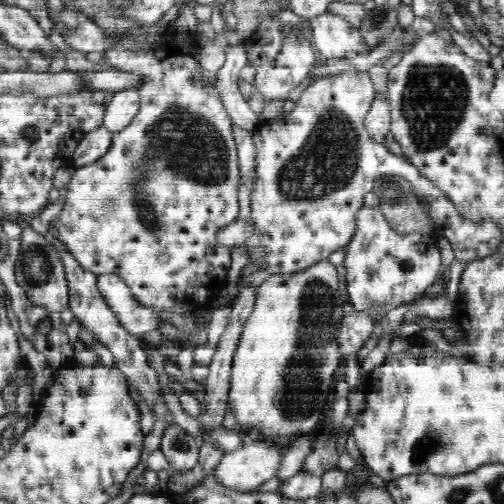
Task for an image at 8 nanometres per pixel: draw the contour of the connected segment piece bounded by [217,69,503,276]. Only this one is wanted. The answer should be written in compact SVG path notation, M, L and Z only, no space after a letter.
M348 70L312 82L301 93L293 110L285 112L284 116L276 120L261 123L252 134L256 151L256 178L250 194L250 220L254 227L249 221L235 219L228 228L219 232L217 241L229 250L237 245L246 245L250 255L250 270L261 267L267 269L271 276L307 270L320 262L331 260L350 243L357 229L356 214L365 206L366 193L374 190L375 180L398 176L404 177L411 184L417 198L427 205L429 217L436 227L442 229L444 238L452 245L455 260L470 263L497 253L498 247L503 243L503 233L496 221L486 219L475 224L474 221L464 219L450 197L440 191L428 177L424 177L404 155L386 152L386 144L376 143L369 135L363 122L375 98L376 90L368 71Z

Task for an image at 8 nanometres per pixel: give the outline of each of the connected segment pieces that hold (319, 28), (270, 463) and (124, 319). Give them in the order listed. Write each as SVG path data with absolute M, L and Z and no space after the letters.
M322 13L309 20L314 46L322 59L342 59L354 54L365 55L372 48L365 44L364 36L342 16Z
M244 440L242 446L225 452L213 471L220 486L240 492L255 489L274 478L283 453L264 441Z
M116 274L98 275L97 288L104 301L119 317L124 329L134 336L142 336L151 330L159 330L160 319L150 307L141 304L133 297L128 284Z

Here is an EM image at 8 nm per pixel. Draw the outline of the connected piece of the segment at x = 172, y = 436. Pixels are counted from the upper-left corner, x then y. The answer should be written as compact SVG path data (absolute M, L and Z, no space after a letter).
M170 425L160 443L160 450L176 473L184 474L198 464L199 443L178 425Z

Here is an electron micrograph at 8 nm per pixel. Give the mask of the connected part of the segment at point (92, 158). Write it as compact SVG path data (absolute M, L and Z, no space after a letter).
M100 125L96 130L88 132L76 146L73 154L72 165L80 168L100 160L111 146L112 133Z

